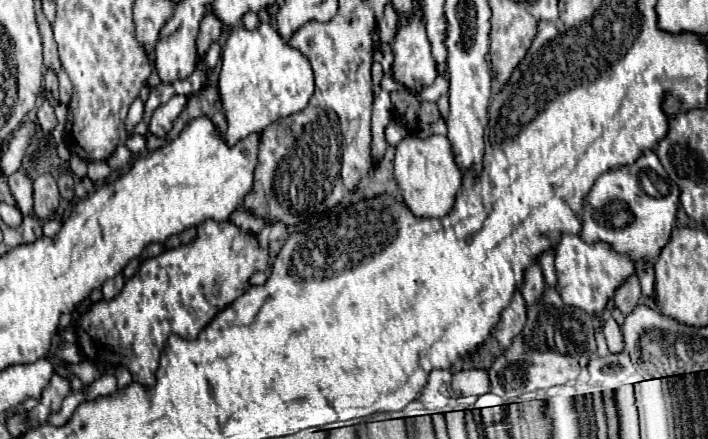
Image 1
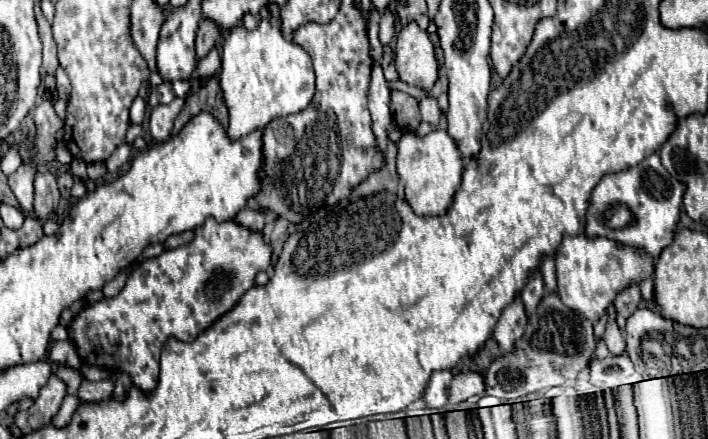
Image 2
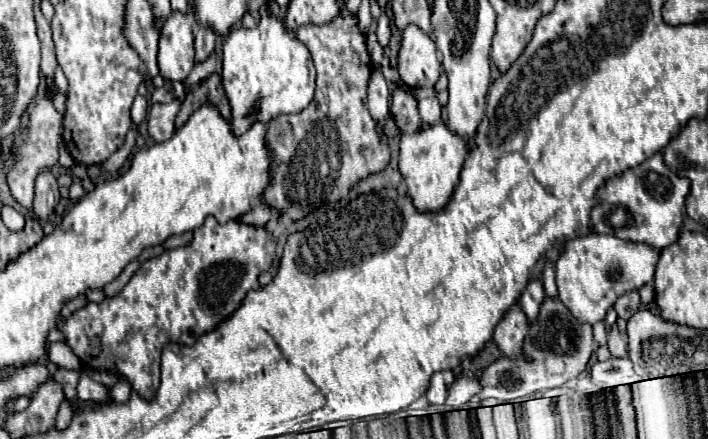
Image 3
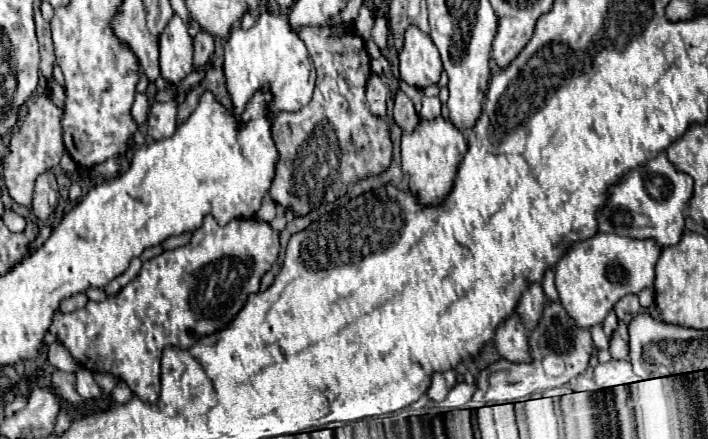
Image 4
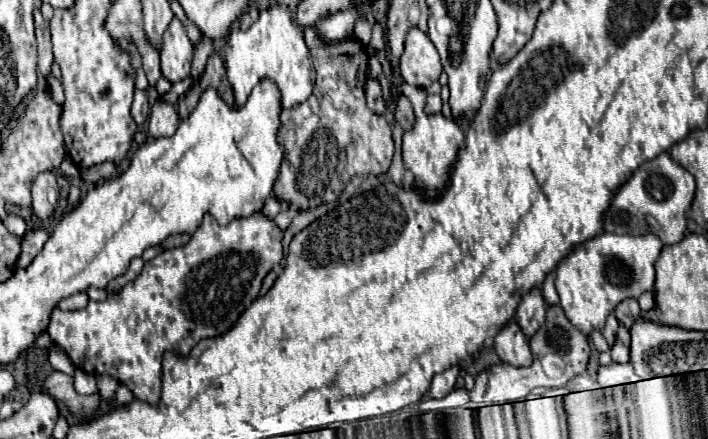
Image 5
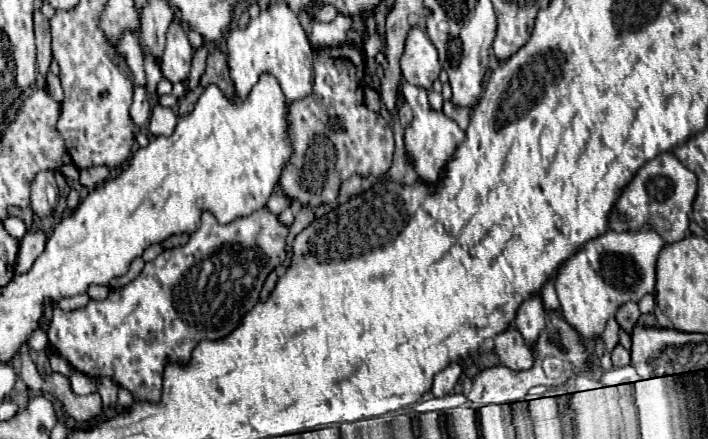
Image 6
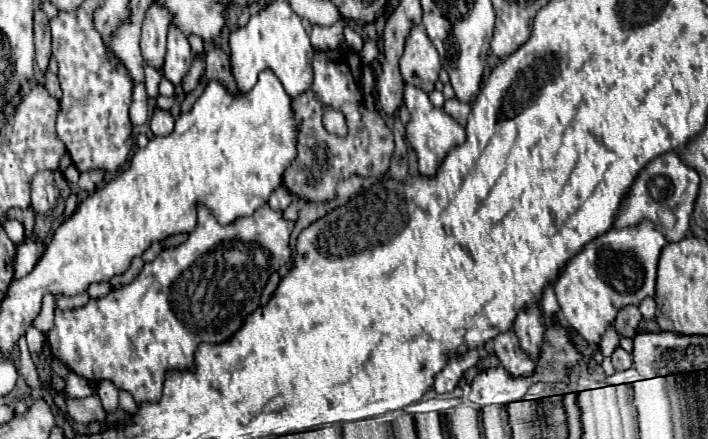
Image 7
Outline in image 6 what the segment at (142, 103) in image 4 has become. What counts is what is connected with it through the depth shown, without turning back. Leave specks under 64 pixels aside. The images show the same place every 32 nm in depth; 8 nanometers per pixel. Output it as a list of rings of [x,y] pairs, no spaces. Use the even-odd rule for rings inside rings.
[[[134,88],[134,102],[130,106],[130,116],[134,120],[134,124],[142,126],[148,122],[150,118],[150,104],[148,104],[148,96],[146,96],[146,90],[144,88]]]

